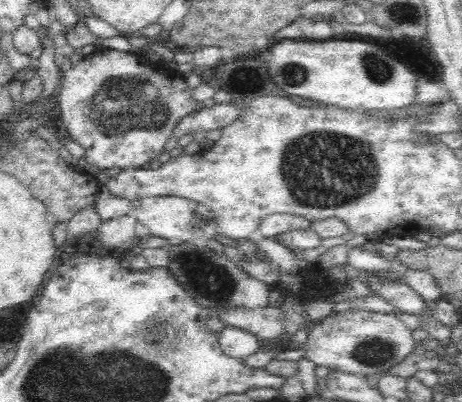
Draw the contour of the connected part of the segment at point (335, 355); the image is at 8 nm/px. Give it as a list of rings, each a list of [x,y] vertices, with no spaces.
[[[346,311],[333,317],[326,317],[311,326],[307,343],[299,350],[292,349],[274,355],[274,361],[297,362],[306,356],[316,367],[324,366],[329,372],[368,376],[386,372],[399,364],[416,348],[412,331],[390,313],[371,311]]]

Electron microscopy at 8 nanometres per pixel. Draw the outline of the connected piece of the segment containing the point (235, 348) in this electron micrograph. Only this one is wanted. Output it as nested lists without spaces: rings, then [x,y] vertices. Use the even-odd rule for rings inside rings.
[[[226,326],[218,338],[223,354],[239,361],[261,350],[262,342],[256,336],[237,327]]]

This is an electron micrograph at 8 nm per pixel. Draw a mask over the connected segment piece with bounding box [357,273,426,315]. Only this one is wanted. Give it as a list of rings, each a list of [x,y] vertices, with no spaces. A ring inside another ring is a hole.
[[[361,273],[357,278],[374,296],[390,302],[396,311],[417,315],[423,311],[424,305],[426,305],[422,297],[404,281],[385,283],[378,274],[368,273]]]

